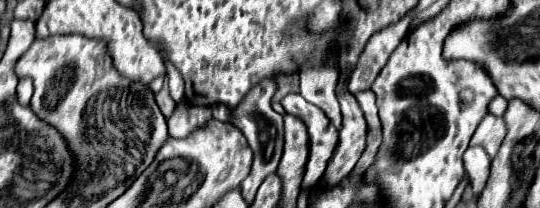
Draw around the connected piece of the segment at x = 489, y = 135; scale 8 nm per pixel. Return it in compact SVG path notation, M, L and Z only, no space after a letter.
M485 115L481 125L475 129L475 133L471 137L470 146L481 145L487 151L489 159L493 159L505 139L505 133L507 133L507 129L505 129L503 117Z

